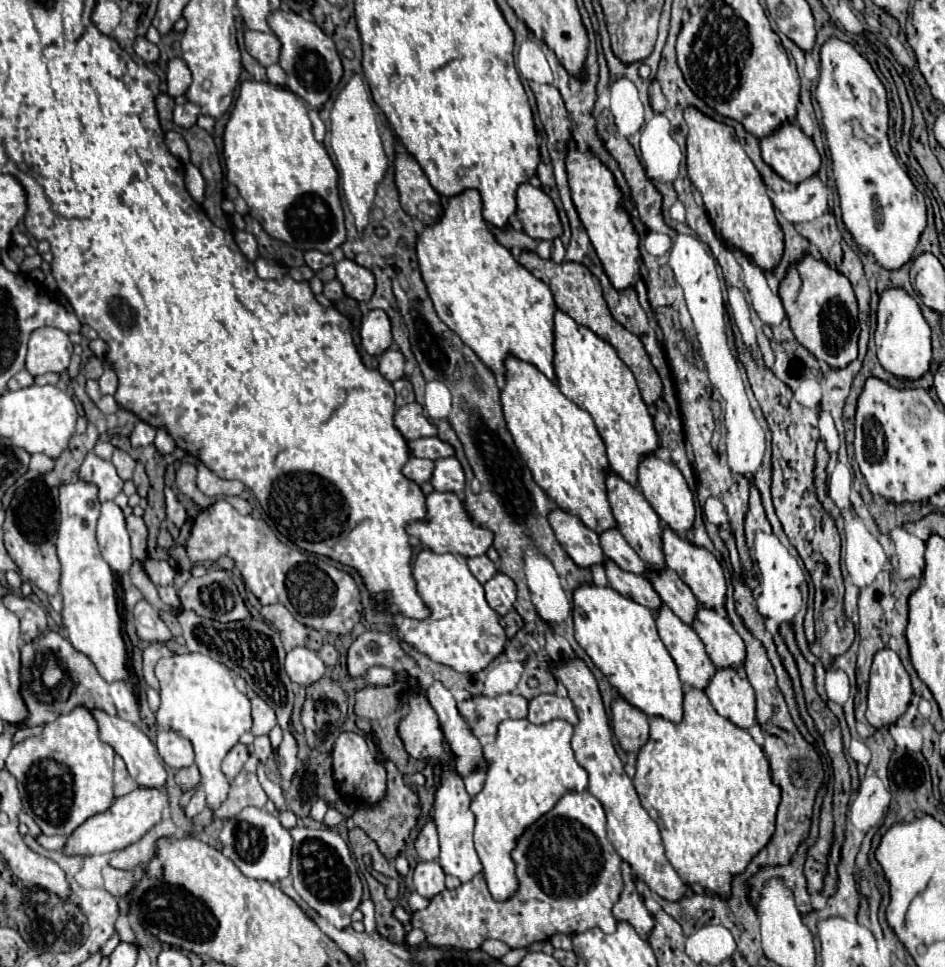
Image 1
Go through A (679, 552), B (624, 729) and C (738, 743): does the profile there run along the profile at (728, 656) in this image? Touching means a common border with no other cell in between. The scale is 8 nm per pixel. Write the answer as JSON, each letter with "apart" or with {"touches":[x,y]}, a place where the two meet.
{"A":{"touches":[708,608]},"B":"apart","C":"apart"}

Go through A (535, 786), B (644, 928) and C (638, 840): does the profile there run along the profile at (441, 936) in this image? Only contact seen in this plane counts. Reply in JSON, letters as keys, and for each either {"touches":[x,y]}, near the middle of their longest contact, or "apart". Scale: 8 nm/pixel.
{"A":{"touches":[515,846]},"B":{"touches":[620,893]},"C":{"touches":[606,824]}}

